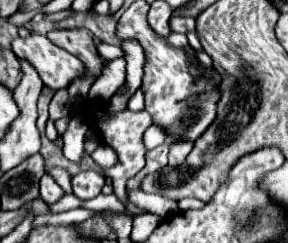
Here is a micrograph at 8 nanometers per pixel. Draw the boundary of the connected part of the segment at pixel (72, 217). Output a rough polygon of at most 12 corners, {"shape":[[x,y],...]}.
{"shape":[[71,209],[59,215],[39,215],[33,227],[51,223],[83,223],[97,211]]}

